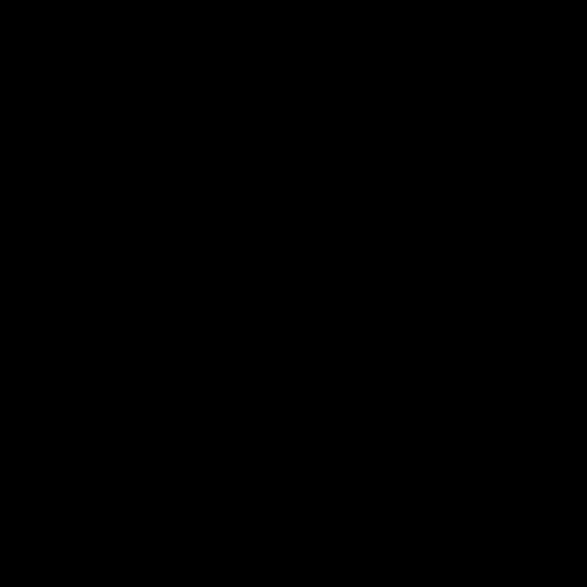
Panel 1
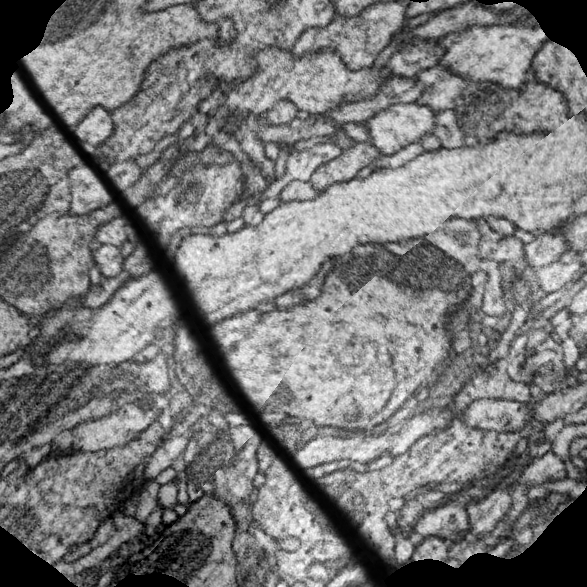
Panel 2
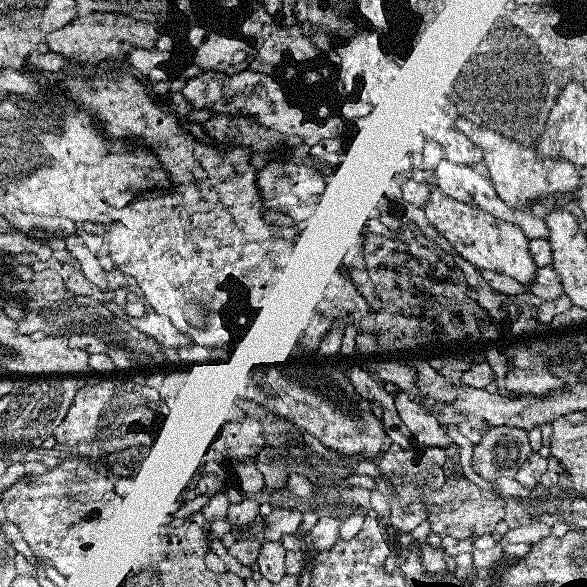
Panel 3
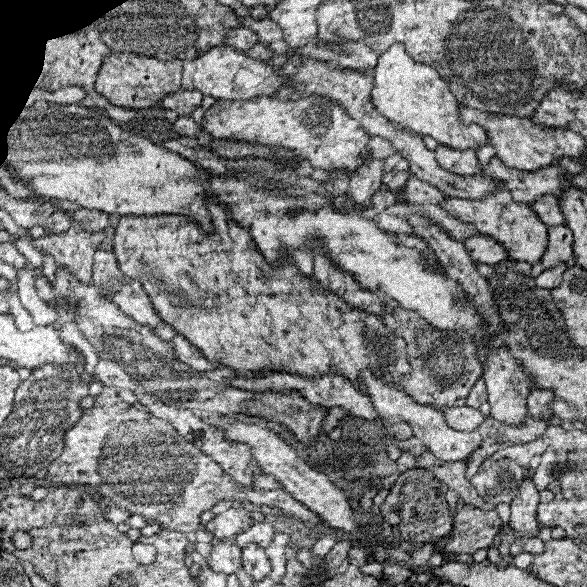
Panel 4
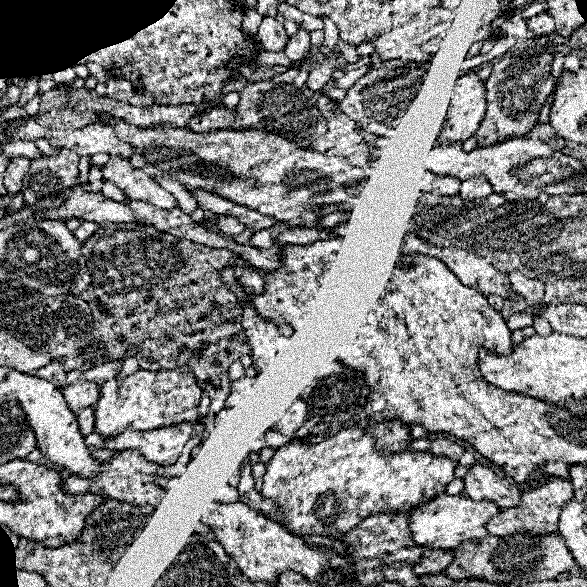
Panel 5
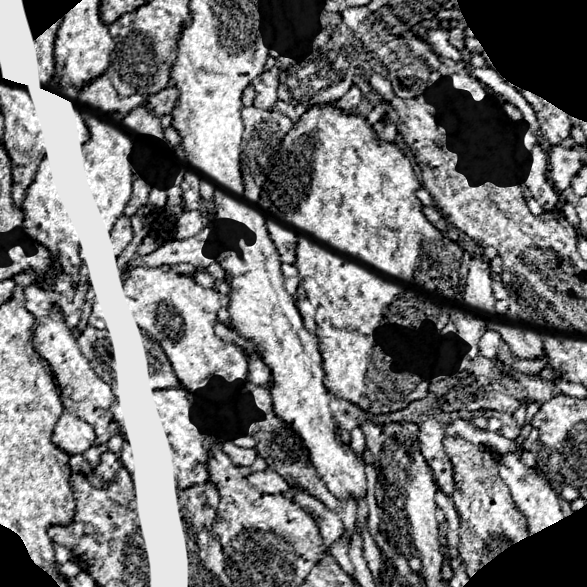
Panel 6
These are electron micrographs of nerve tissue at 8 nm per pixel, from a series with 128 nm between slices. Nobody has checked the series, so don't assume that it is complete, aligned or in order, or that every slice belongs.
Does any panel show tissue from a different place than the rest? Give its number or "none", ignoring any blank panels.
none

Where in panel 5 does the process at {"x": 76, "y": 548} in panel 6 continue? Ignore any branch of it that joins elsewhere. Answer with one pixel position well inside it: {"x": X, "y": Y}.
{"x": 518, "y": 559}

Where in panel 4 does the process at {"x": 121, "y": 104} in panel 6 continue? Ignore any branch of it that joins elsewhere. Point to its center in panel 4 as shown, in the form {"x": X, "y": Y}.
{"x": 559, "y": 251}

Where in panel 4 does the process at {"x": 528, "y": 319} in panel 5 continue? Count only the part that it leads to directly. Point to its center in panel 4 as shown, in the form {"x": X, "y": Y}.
{"x": 74, "y": 250}

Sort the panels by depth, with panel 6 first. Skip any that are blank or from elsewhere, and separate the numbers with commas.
6, 2, 4, 3, 5

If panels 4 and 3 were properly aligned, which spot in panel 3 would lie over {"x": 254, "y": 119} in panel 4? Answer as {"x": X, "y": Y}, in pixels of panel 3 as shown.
{"x": 244, "y": 99}

